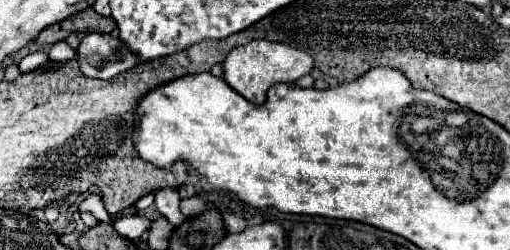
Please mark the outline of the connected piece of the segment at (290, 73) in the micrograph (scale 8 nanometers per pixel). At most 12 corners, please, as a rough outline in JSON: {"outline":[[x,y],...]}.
{"outline":[[251,41],[223,61],[223,81],[261,105],[267,89],[313,69],[301,49]]}

